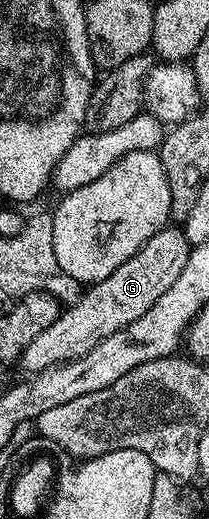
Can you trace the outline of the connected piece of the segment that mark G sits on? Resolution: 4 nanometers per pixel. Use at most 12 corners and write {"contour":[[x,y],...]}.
{"contour":[[169,225],[30,345],[39,373],[90,353],[174,285],[188,238]]}

